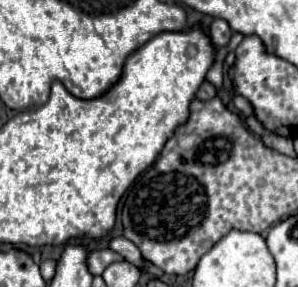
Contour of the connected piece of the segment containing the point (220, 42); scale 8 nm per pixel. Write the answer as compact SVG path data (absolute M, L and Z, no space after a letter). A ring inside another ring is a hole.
M215 19L211 23L211 27L209 27L209 35L211 35L211 39L213 39L213 43L217 47L225 47L229 43L229 39L231 39L231 33L233 31L231 31L231 27L229 27L229 23L225 19Z

